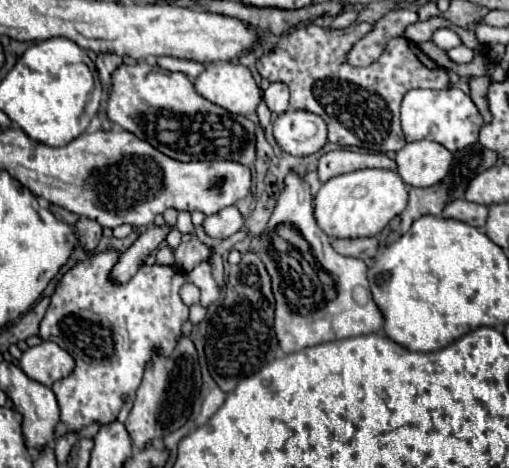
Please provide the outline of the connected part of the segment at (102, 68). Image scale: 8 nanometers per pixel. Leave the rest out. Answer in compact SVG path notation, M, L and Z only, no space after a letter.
M98 53L94 65L96 65L98 77L100 77L106 91L110 87L110 71L114 71L114 67L118 67L120 63L122 63L122 57L116 53Z

